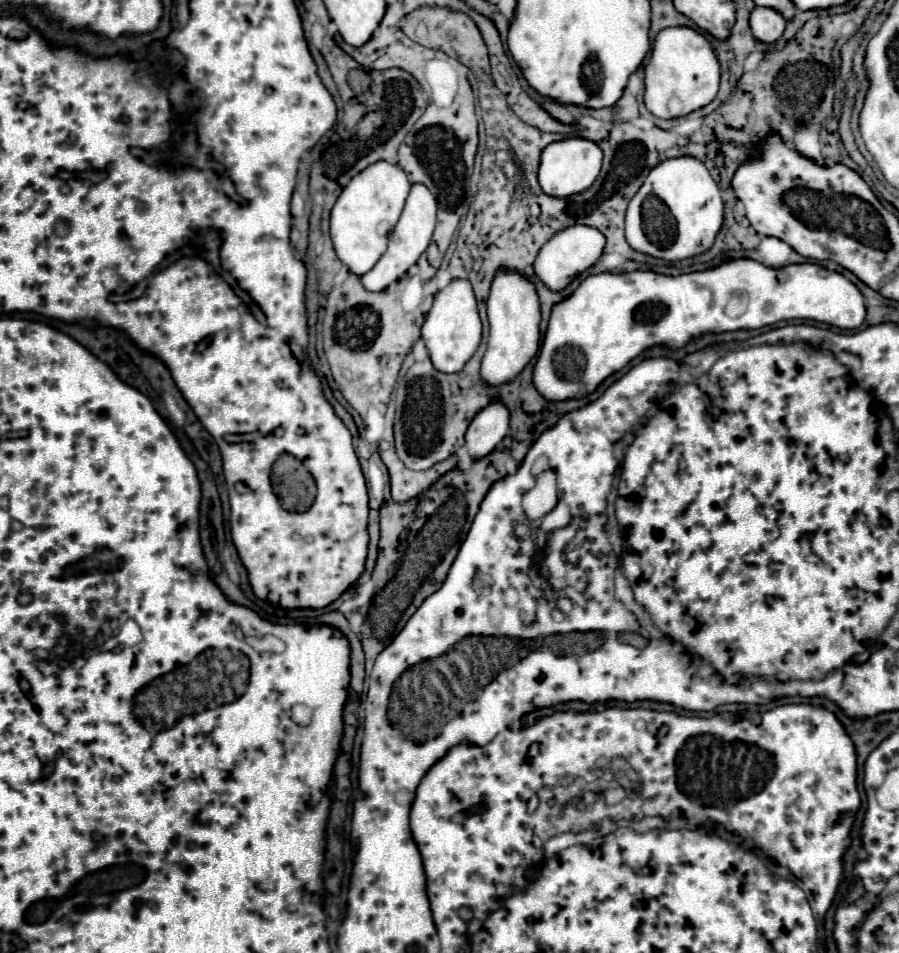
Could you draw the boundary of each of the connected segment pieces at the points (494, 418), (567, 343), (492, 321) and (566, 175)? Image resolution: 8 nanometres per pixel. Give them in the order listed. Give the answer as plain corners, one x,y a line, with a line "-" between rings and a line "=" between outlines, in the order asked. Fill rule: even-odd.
491,401
477,417
473,417
465,433
465,443
473,459
485,457
499,445
509,433
509,417
509,409
507,405
501,405
501,401
=
729,259
713,269
677,277
659,275
655,271
589,275
569,297
553,305
549,327
533,367
533,385
549,401
579,399
593,393
603,379
623,369
633,357
653,345
669,345
677,349
691,337
705,331
721,333
735,329
759,329
785,319
813,319
839,329
857,329
865,321
863,295
845,275
815,263
773,269
753,259
=
497,273
487,299
489,339
481,363
481,377
489,385
501,385
515,379
539,349
539,297
535,285
521,273
=
571,137
563,141
553,141
541,153
539,185
547,195
553,195
553,197
567,197
567,195
581,193
587,187
591,187
591,183
597,179
601,171
601,161
603,161
601,147
589,139

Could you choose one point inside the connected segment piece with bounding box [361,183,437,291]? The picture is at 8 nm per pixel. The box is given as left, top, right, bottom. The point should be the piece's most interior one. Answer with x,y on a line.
410,237

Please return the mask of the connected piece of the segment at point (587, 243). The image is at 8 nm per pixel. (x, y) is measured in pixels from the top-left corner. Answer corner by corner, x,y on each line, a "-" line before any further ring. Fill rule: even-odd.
587,225
567,227
561,233
555,233
543,245
541,253
535,259
535,273
551,291
561,291
571,283
575,275
589,269
601,257
603,247
605,247
605,235
599,229
589,229

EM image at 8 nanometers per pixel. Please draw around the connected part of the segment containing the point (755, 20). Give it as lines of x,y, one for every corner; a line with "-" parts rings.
755,7
751,13
751,31
755,35
755,39
763,41
763,43
773,43
777,41
783,31
785,31
785,17
781,17
781,13
777,13
775,9
769,7

